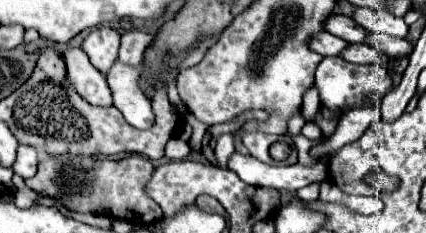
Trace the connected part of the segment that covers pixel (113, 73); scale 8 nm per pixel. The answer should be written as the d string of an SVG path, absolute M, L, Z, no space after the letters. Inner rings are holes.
M116 60L108 70L108 86L112 90L114 106L124 114L126 122L134 128L148 130L154 124L150 98L140 86L142 70Z

